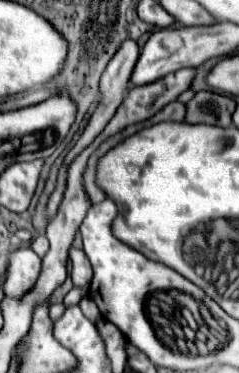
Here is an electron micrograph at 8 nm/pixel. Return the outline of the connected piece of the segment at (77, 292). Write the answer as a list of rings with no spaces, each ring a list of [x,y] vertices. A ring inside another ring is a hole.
[[[74,286],[64,298],[64,305],[66,307],[79,304],[81,299],[87,295],[88,289],[86,287]]]

